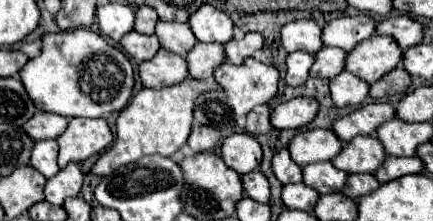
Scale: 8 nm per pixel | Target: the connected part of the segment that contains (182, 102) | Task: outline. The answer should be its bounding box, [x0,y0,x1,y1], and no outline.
[92,77,218,177]

